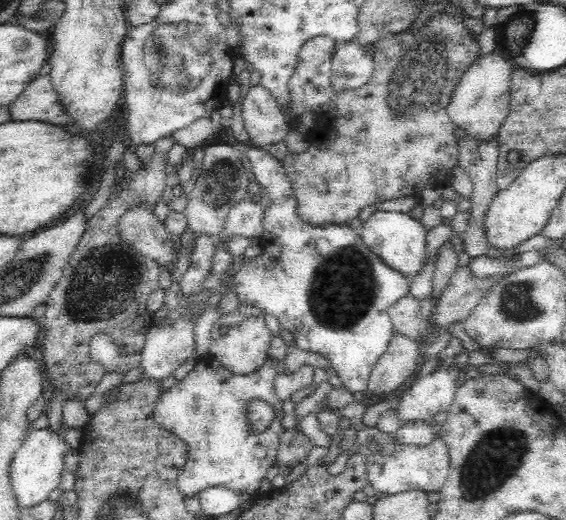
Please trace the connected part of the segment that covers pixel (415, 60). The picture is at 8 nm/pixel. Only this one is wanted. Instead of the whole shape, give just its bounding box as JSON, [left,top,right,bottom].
[283,16,479,226]

